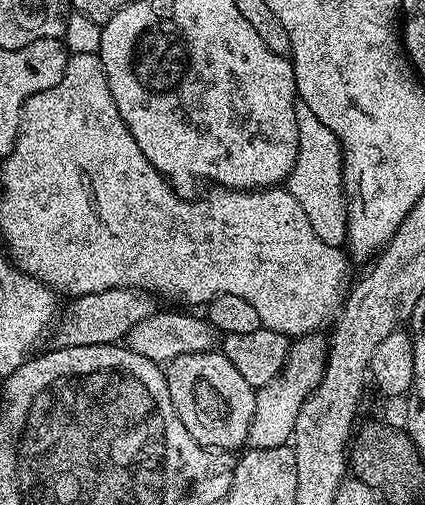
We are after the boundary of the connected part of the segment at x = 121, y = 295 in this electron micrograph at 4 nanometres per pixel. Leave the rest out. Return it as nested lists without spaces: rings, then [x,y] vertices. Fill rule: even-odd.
[[[108,289],[91,295],[73,297],[70,305],[63,309],[65,322],[61,330],[53,337],[54,346],[87,347],[88,345],[116,345],[126,334],[143,319],[147,319],[154,312],[154,298],[148,292],[140,289]],[[150,297],[150,298],[149,298]]]

